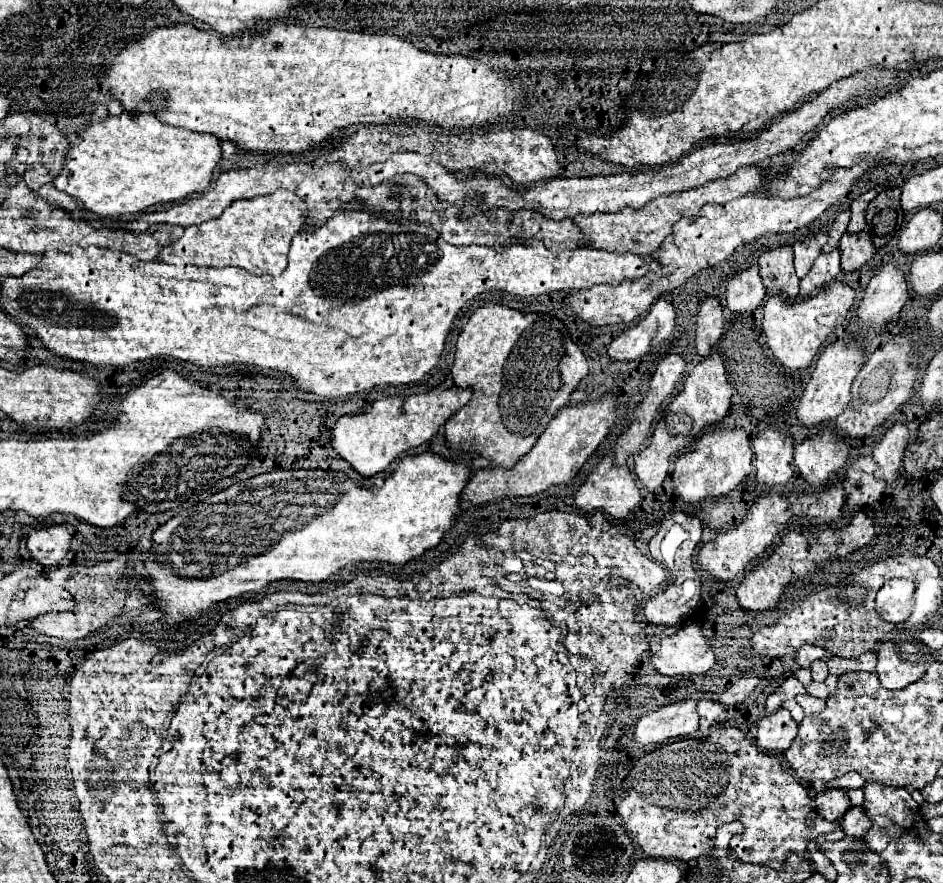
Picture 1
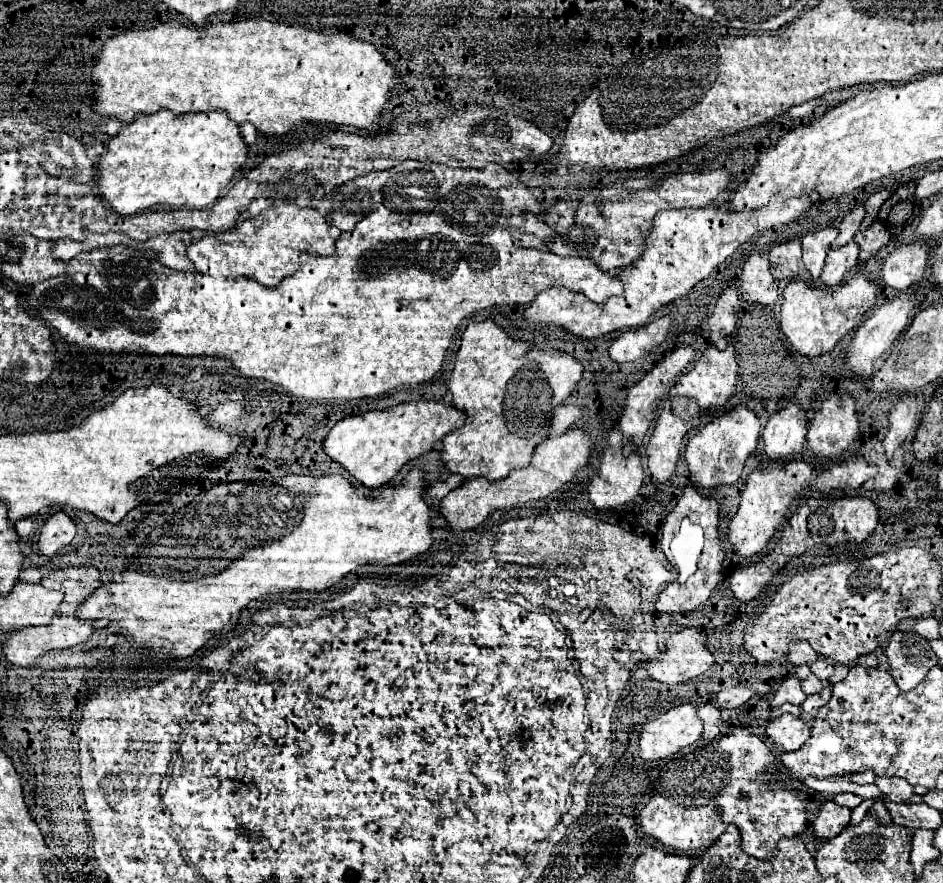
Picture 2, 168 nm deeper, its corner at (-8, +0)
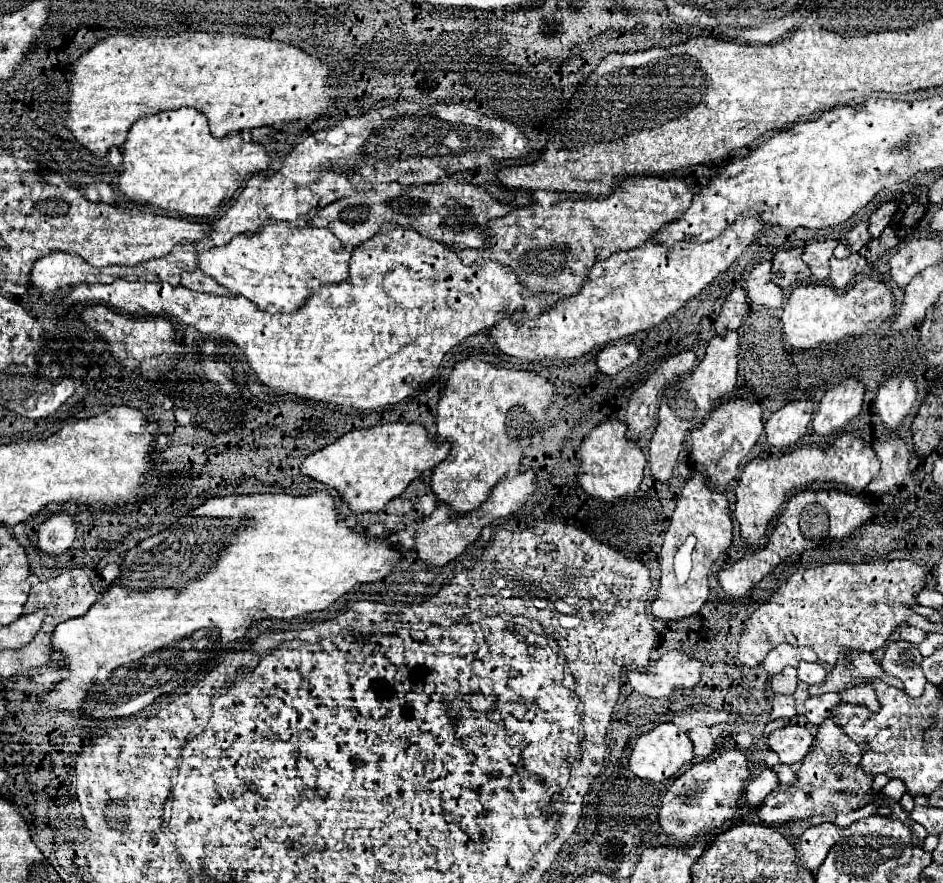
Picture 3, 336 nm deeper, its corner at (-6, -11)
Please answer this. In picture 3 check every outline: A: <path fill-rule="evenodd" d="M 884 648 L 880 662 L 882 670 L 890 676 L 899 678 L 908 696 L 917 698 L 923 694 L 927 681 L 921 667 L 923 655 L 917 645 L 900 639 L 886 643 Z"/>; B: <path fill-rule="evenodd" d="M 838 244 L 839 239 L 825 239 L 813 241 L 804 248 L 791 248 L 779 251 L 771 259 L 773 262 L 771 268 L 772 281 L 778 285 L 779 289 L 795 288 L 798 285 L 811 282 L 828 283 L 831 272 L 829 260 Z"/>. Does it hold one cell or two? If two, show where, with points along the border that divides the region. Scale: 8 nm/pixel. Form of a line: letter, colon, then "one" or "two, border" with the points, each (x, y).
A: one
B: two, border (803, 248), (801, 259), (809, 269), (813, 281)

